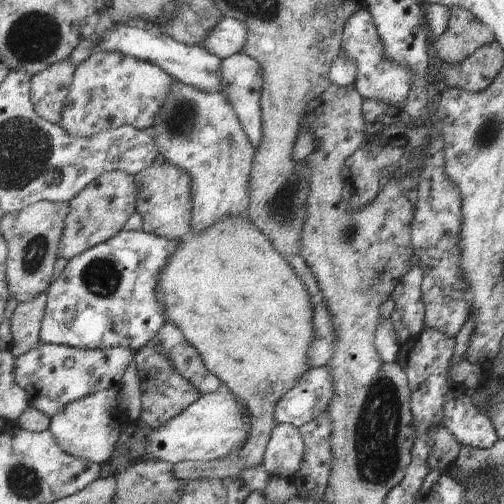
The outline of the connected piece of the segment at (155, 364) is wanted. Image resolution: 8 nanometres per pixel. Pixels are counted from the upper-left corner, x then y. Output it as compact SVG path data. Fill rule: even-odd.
M157 343L146 344L136 351L134 361L137 365L142 390L142 413L140 419L153 430L165 427L171 419L182 415L187 407L201 394L175 367L170 358Z

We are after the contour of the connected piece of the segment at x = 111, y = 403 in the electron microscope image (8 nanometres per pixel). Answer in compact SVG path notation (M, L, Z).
M115 384L113 388L70 402L52 418L50 431L55 435L63 450L74 457L95 461L100 465L110 462L115 456L116 444L119 435L122 434L122 424L126 418L121 409L119 388L120 385Z

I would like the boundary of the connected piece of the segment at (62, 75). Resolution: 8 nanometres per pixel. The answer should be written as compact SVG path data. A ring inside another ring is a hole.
M69 58L52 64L46 71L32 76L32 100L35 110L45 120L58 124L74 84L76 64Z

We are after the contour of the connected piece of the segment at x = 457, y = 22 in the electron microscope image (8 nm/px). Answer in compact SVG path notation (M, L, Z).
M448 7L448 26L437 39L430 39L430 54L437 61L456 65L467 58L481 45L494 40L487 25L468 10L461 7Z

